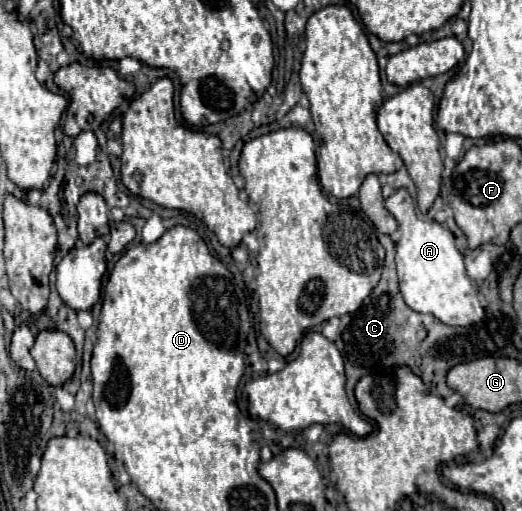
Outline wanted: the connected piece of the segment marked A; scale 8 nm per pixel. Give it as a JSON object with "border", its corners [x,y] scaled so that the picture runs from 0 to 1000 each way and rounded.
{"border":[[[778,368],[759,372],[739,391],[739,411],[762,431],[766,470],[759,477],[759,521],[766,544],[766,571],[774,591],[805,611],[828,614],[858,638],[904,638],[927,622],[927,603],[920,599],[916,571],[889,524],[889,501],[870,477],[866,454],[828,431],[808,431],[797,419],[797,403],[778,376]]]}

